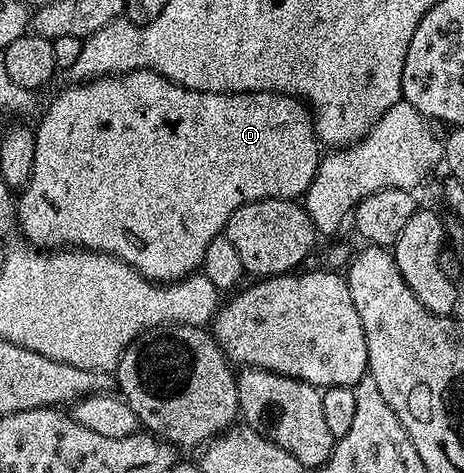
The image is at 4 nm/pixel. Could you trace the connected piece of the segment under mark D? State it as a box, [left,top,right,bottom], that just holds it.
[17,72,321,284]

